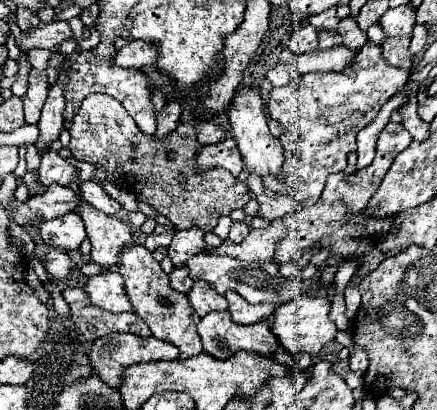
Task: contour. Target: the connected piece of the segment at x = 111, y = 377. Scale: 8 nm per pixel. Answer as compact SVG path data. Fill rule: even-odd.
M108 334L102 336L98 340L94 340L92 344L92 352L90 352L90 360L92 360L92 368L94 372L100 374L100 378L112 386L118 388L122 384L122 374L128 366L138 364L138 362L150 362L150 360L176 360L178 358L178 348L170 342L162 342L152 338L140 338L136 334Z

